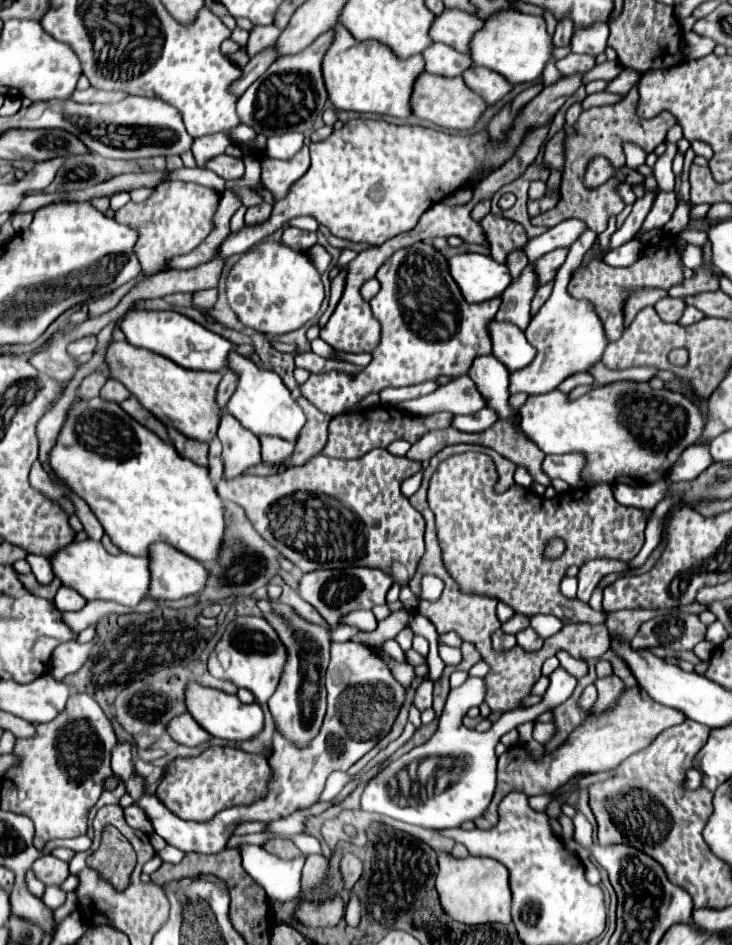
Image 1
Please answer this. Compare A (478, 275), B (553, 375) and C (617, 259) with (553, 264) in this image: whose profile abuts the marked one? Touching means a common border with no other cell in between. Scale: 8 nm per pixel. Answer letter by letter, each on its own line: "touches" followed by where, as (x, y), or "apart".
A: apart
B: touches (562, 264)
C: apart

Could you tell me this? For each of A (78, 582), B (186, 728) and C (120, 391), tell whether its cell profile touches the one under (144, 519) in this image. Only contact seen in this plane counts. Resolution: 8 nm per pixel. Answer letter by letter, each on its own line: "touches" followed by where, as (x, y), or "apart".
A: touches (132, 554)
B: apart
C: touches (109, 400)

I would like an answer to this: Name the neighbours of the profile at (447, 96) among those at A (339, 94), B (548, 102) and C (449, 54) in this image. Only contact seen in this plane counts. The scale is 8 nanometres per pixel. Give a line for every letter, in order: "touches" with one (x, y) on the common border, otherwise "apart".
A: touches (411, 92)
B: touches (449, 130)
C: touches (442, 75)

